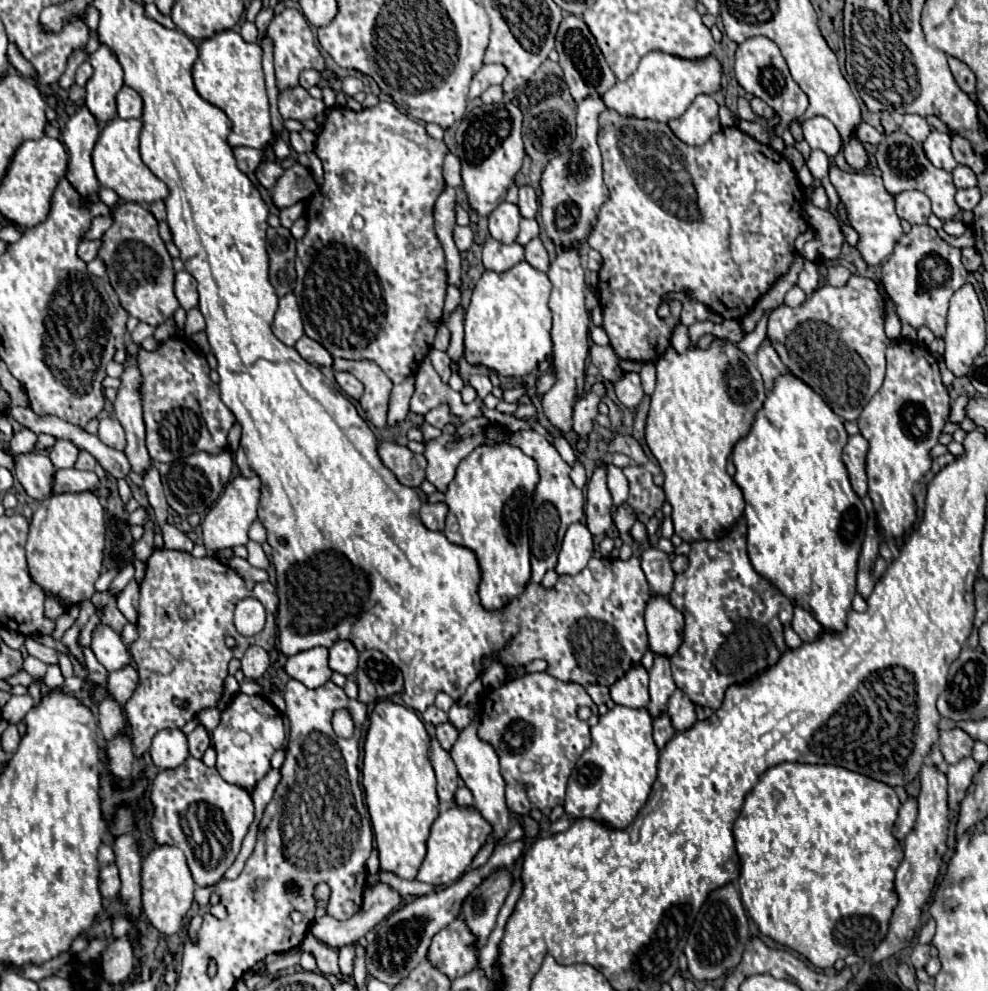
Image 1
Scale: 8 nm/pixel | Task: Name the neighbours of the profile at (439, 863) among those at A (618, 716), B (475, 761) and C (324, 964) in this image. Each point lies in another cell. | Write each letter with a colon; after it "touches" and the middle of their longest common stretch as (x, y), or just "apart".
A: apart
B: touches (484, 819)
C: apart

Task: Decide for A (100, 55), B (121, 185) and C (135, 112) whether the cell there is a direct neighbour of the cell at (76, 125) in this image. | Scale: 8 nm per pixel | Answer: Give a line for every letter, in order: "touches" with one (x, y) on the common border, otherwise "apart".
A: touches (91, 113)
B: touches (91, 158)
C: apart

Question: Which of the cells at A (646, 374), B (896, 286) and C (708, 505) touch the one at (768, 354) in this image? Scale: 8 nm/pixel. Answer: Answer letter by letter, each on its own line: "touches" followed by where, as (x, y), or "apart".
A: apart
B: apart
C: touches (760, 375)

